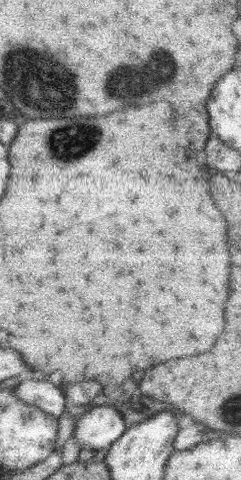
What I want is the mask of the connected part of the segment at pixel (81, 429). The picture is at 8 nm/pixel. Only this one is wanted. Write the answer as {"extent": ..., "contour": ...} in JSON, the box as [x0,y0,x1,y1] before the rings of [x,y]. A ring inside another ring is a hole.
{"extent":[72,405,126,449],"contour":[[[114,405],[92,406],[76,419],[72,436],[78,439],[80,448],[108,449],[126,431],[124,416]]]}

